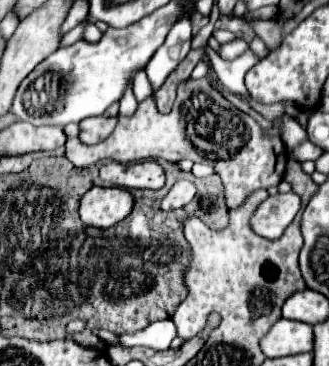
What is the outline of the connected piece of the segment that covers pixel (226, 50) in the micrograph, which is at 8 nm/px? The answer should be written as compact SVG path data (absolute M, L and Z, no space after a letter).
M237 38L236 40L222 44L218 55L223 59L231 59L232 57L238 57L242 55L249 48L249 44L244 40Z

